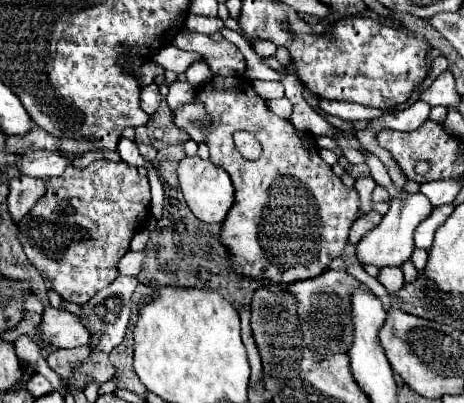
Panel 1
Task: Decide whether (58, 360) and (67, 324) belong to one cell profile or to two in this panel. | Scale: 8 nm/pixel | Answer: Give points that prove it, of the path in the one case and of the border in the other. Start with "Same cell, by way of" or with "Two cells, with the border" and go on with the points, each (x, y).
Two cells, with the border (52, 349), (75, 349), (76, 347), (86, 346), (90, 344)

